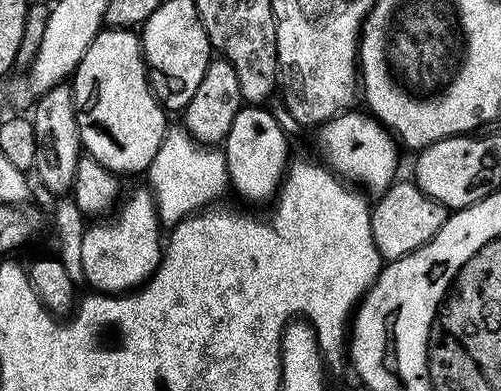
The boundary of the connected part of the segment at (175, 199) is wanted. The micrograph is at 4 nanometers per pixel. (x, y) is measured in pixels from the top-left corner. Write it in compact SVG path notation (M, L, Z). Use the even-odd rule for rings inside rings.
M170 126L163 137L163 145L159 145L159 153L155 153L155 161L151 161L147 172L147 186L153 192L153 200L157 203L157 216L161 218L162 224L176 225L202 209L208 208L221 194L225 187L230 186L229 166L225 160L224 150L213 145L198 143L196 139L189 136L184 126Z

